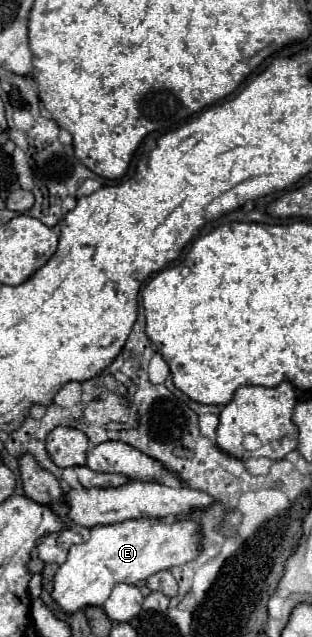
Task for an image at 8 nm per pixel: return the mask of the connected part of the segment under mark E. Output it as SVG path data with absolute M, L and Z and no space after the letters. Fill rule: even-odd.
M139 518L95 526L87 542L69 548L67 560L55 572L51 598L65 614L75 614L87 606L103 606L115 584L139 584L161 570L169 570L193 560L199 554L199 540L199 524L193 520L153 524L147 518Z

